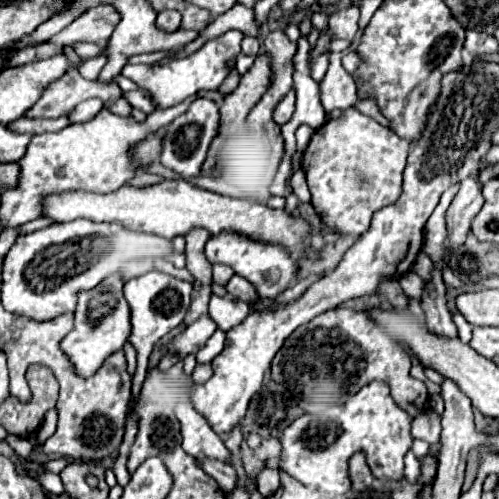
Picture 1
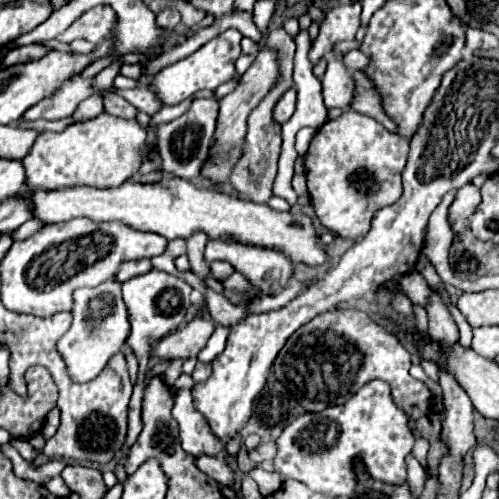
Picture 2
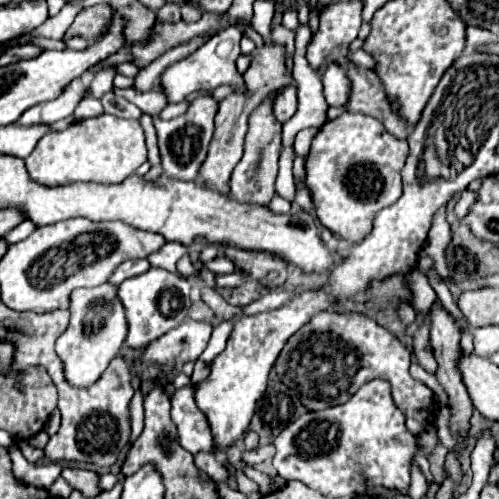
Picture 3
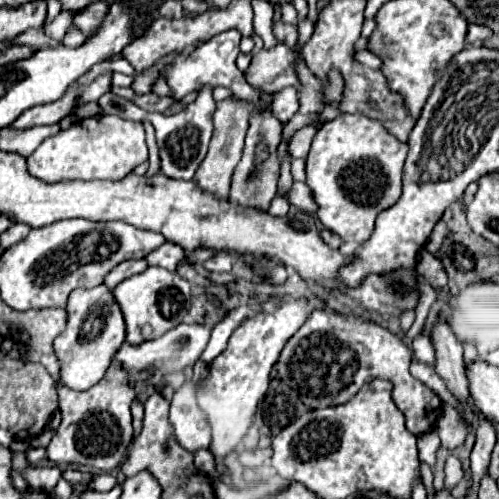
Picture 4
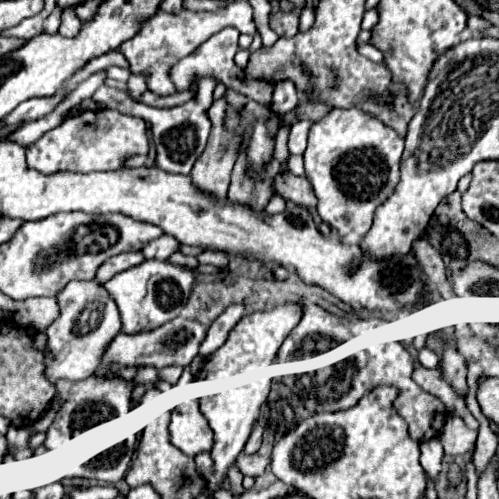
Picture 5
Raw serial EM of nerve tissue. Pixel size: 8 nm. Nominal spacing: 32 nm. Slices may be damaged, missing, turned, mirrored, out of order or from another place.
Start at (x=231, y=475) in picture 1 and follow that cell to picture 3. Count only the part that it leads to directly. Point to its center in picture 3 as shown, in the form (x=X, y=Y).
(x=208, y=463)

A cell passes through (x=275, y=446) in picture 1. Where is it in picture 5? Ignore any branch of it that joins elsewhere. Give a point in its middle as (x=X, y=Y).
(x=252, y=466)

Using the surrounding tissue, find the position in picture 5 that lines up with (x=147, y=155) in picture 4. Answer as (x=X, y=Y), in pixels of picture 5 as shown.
(x=145, y=149)

